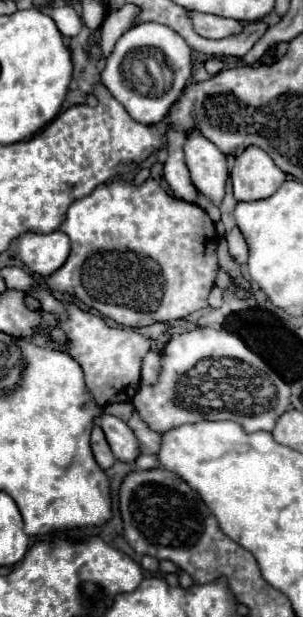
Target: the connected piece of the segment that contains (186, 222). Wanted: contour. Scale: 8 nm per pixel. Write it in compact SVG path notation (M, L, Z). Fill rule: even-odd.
M156 179L142 185L112 181L74 201L60 227L72 243L68 261L48 277L48 289L78 297L118 325L170 323L208 305L218 257L212 219L196 205L168 195Z

